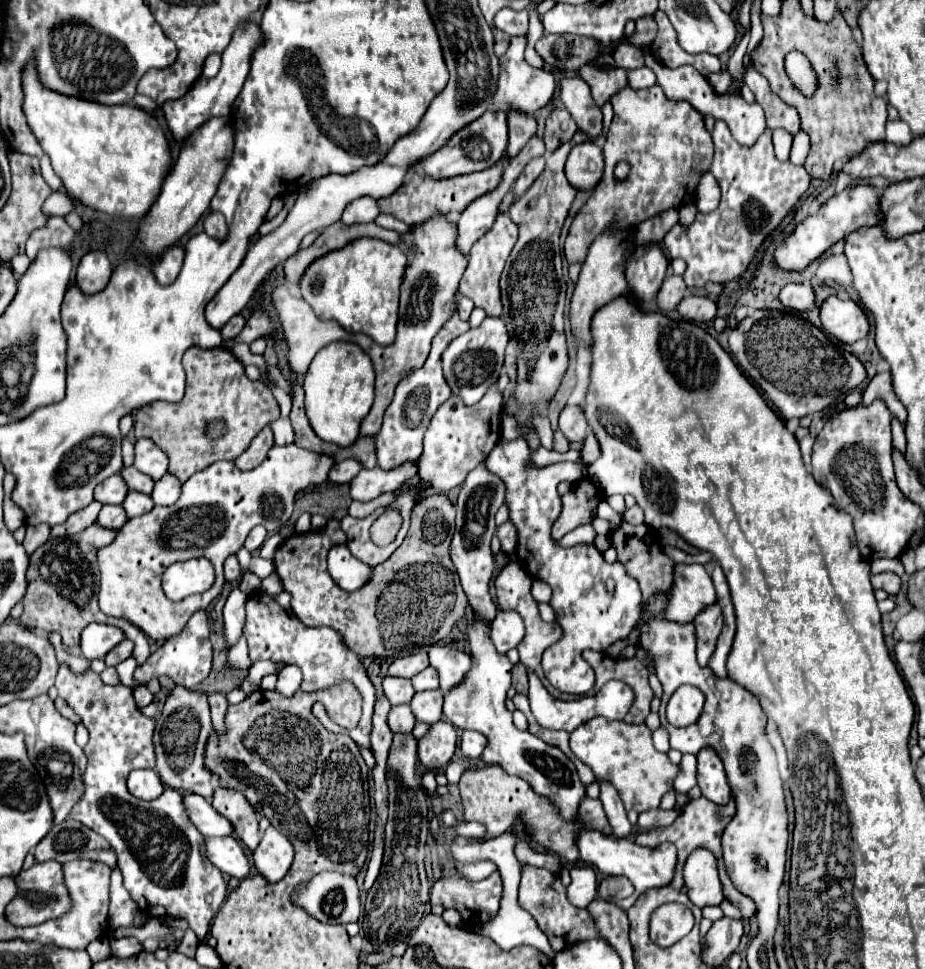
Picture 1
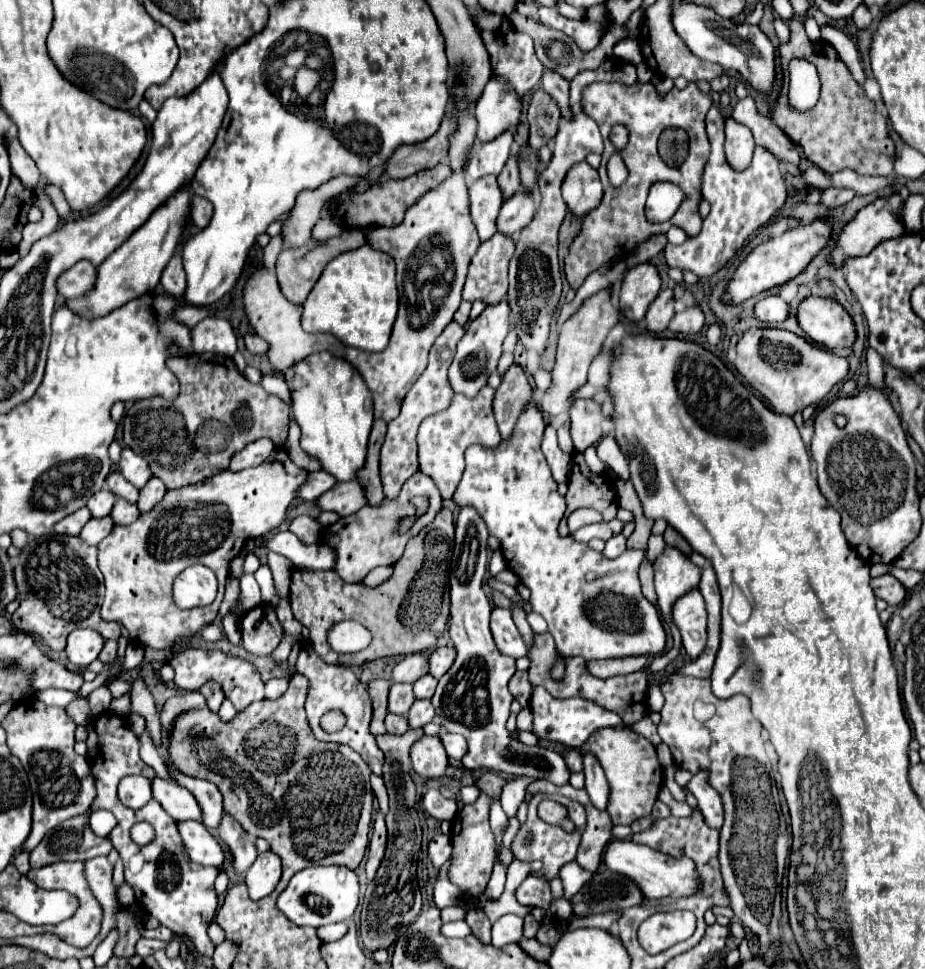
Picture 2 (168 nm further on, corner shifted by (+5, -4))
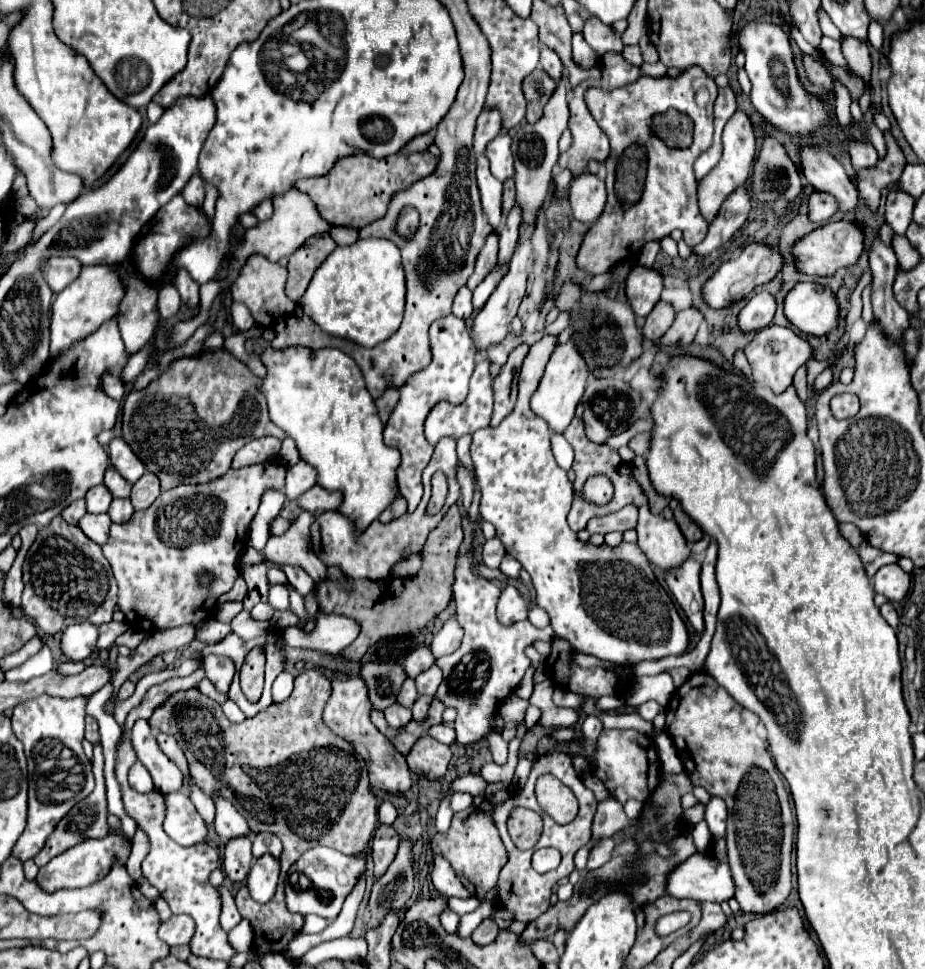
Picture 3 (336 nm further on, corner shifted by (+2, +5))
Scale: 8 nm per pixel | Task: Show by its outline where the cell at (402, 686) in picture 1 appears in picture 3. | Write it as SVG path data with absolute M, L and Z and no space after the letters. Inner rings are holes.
M407 678L407 680L403 682L403 686L401 686L401 692L399 692L399 696L397 696L397 702L399 702L401 706L405 706L405 708L411 708L413 702L415 702L415 698L417 698L415 680Z

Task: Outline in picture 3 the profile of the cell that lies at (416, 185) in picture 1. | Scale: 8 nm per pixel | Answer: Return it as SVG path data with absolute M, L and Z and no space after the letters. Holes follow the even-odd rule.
M417 152L417 154L395 154L387 156L383 160L369 158L365 154L341 158L329 174L319 178L303 178L295 184L297 190L311 196L311 200L317 204L321 216L333 224L333 226L351 226L351 228L363 228L387 214L391 198L407 190L411 184L421 180L423 176L431 174L437 168L437 158L429 152Z

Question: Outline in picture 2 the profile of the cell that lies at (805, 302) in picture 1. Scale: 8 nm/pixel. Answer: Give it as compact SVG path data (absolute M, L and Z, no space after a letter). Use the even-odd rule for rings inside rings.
M770 295L756 303L754 315L764 323L782 323L788 317L788 303L778 295Z

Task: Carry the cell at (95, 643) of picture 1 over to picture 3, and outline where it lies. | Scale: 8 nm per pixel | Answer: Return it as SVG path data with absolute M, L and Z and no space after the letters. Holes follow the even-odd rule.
M91 622L71 624L67 630L63 630L61 638L61 650L69 660L85 660L95 652L99 638L99 630Z

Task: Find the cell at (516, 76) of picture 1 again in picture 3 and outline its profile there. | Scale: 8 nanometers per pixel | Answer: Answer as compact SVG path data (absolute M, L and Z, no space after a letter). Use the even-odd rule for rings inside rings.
M487 108L479 114L477 118L477 128L475 128L475 152L481 154L485 150L485 146L497 136L501 134L501 112L497 108Z

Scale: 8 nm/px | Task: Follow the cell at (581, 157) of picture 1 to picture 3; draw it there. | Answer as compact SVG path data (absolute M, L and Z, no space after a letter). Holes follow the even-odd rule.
M583 172L571 180L569 202L575 220L591 224L591 220L595 220L595 216L603 212L605 200L607 200L607 188L597 174Z

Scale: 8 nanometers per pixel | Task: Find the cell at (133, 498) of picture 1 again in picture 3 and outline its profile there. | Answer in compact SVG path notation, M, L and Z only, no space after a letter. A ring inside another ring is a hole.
M115 498L109 508L109 516L113 522L127 522L133 516L135 508L129 498Z

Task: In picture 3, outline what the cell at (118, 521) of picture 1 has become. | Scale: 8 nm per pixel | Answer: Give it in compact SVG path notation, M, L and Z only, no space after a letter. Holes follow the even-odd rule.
M85 514L77 524L85 536L89 536L97 544L105 544L109 538L111 518L109 514Z

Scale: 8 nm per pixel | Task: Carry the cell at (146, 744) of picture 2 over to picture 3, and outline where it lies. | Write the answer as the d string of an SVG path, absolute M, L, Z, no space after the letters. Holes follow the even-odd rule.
M189 776L189 800L193 802L193 806L197 808L197 812L201 814L201 818L211 824L213 818L215 818L215 806L213 806L213 800L197 786L195 778Z

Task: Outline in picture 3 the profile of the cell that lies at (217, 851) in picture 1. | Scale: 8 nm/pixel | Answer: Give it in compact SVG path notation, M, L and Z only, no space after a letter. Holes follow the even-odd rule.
M185 792L167 794L167 818L163 828L181 846L193 846L207 840L207 824Z

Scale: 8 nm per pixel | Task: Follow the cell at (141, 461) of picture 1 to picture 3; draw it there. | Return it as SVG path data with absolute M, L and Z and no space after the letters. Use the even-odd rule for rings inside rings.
M115 438L109 444L109 460L113 462L115 470L119 470L119 474L127 480L127 482L135 482L141 478L141 474L145 472L143 462L133 454L133 450L127 446L127 442L123 438Z

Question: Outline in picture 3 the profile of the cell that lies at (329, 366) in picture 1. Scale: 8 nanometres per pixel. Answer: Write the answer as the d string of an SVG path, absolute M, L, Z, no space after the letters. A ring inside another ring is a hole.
M267 346L261 354L261 360L267 366L267 376L263 378L261 390L267 398L271 420L297 442L301 460L317 468L317 482L327 490L339 490L343 494L339 512L347 514L357 524L359 532L365 530L367 524L377 520L397 496L395 470L401 456L395 448L389 448L383 442L383 424L359 366L355 366L355 362L337 348L313 350L303 346L287 346L275 350Z

